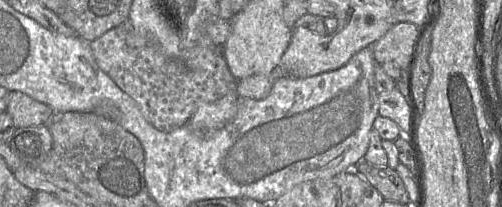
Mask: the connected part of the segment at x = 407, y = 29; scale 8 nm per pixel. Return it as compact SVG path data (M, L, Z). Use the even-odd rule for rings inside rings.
M409 22L394 24L379 40L373 43L373 55L376 63L396 63L406 70L417 34L417 26Z

